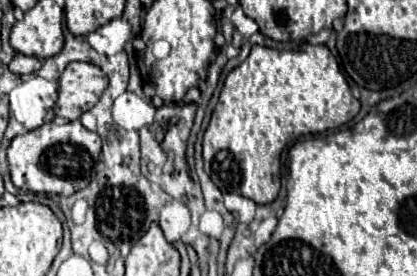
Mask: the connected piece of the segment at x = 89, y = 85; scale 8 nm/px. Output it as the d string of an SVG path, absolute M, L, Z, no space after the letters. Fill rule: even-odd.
M69 63L59 77L59 99L53 107L57 117L79 119L107 89L107 75L93 63Z

